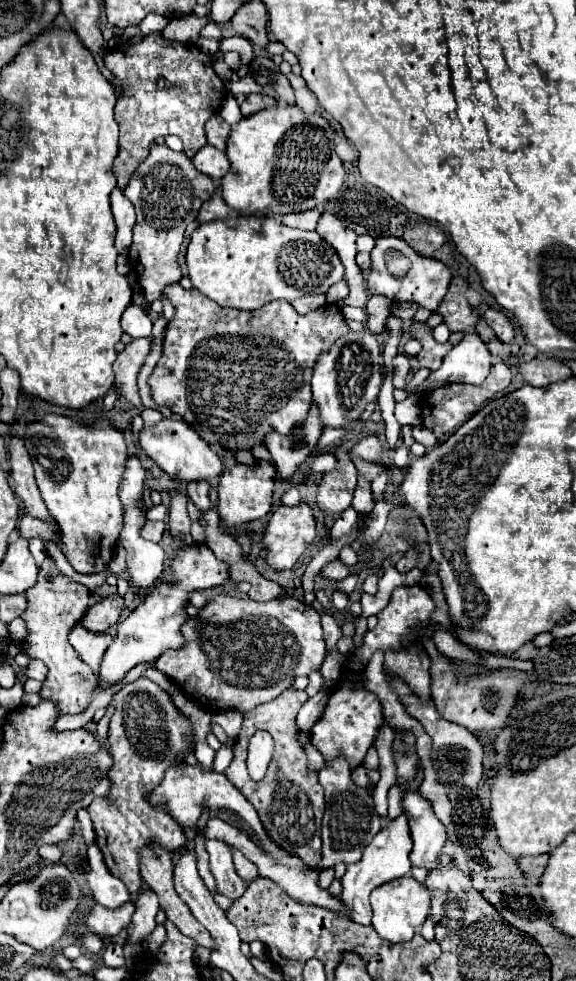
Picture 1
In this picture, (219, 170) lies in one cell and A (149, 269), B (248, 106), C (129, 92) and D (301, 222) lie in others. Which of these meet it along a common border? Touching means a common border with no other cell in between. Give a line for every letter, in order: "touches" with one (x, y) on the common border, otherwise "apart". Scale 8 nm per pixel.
A: touches (203, 173)
B: apart
C: touches (199, 149)
D: apart

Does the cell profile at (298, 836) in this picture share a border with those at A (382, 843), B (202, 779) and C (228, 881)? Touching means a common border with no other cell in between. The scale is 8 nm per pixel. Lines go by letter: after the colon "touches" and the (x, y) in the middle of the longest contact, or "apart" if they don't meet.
A: apart
B: touches (262, 822)
C: apart

